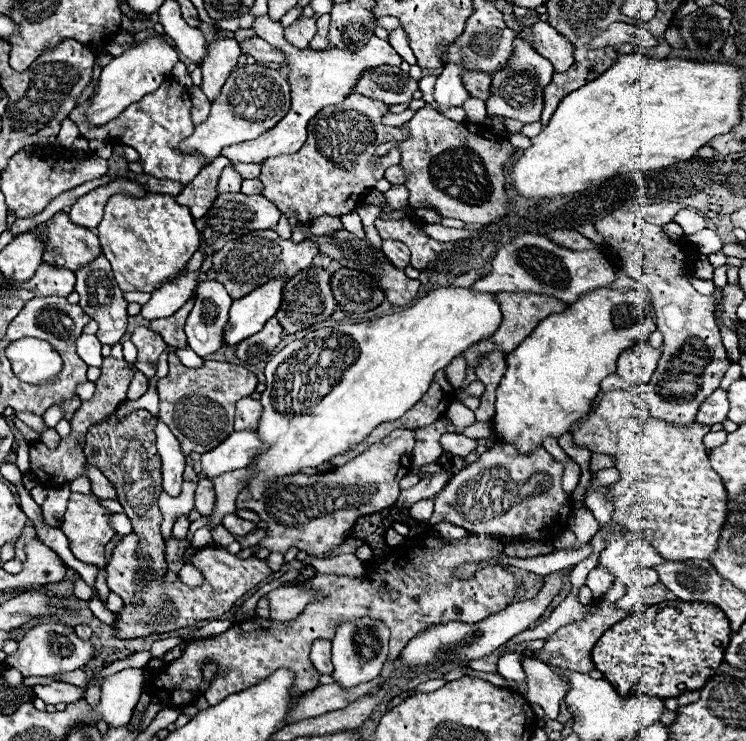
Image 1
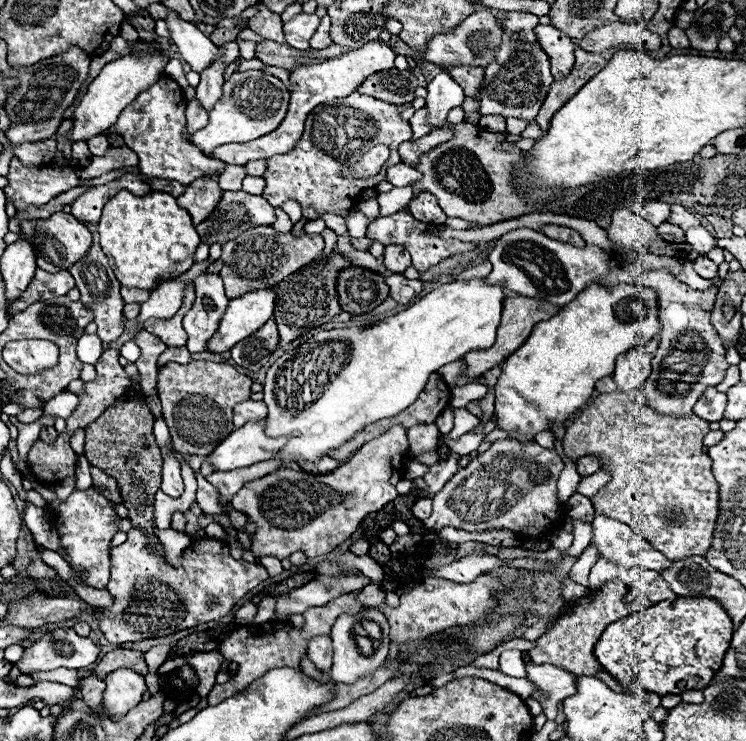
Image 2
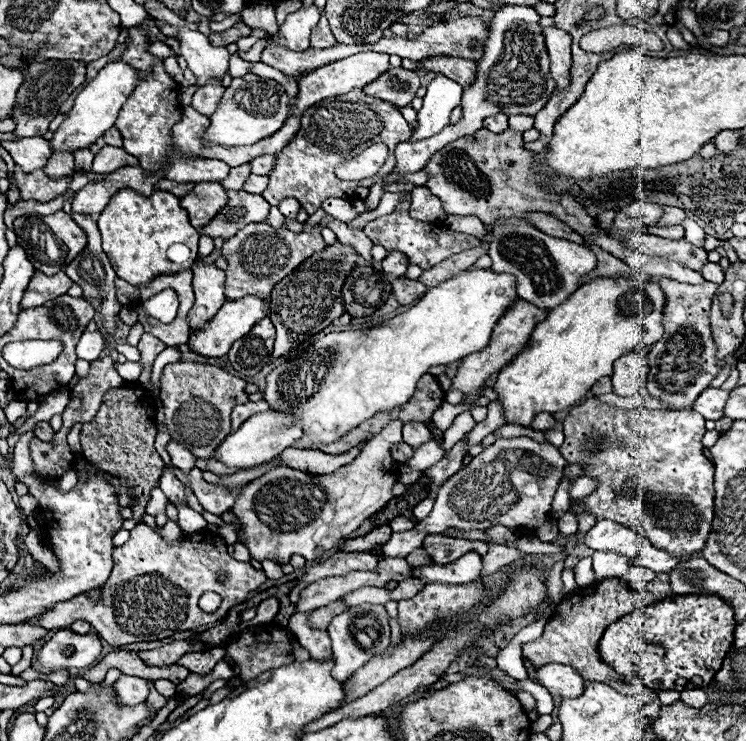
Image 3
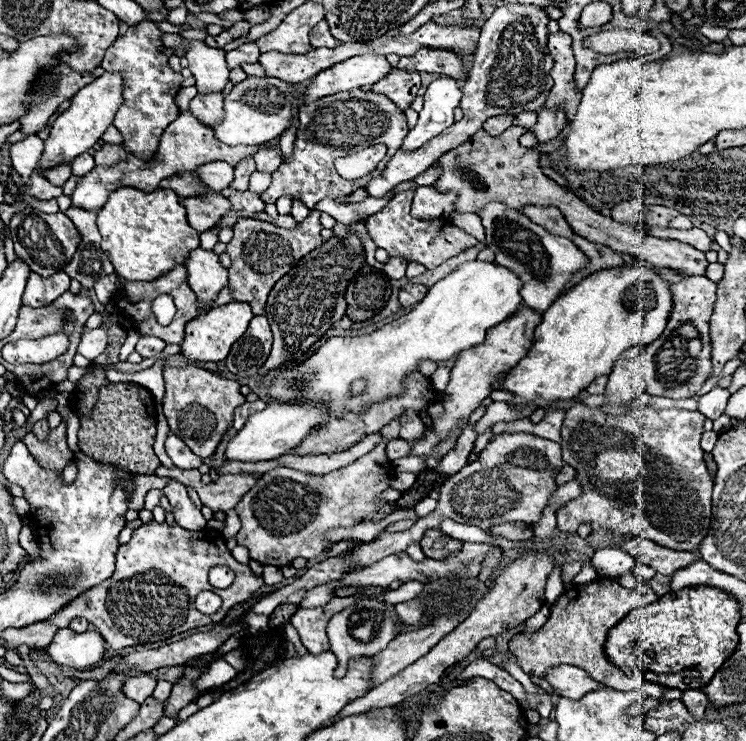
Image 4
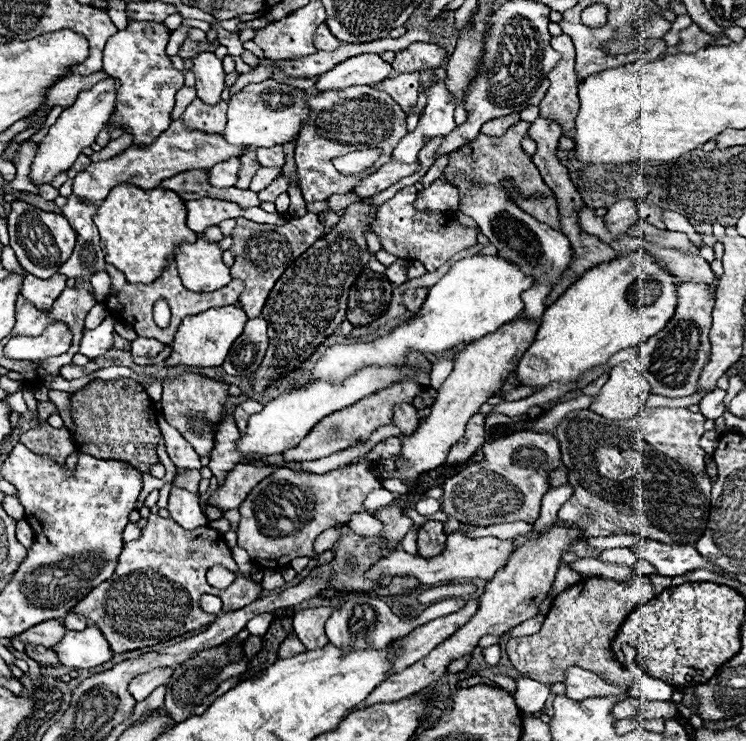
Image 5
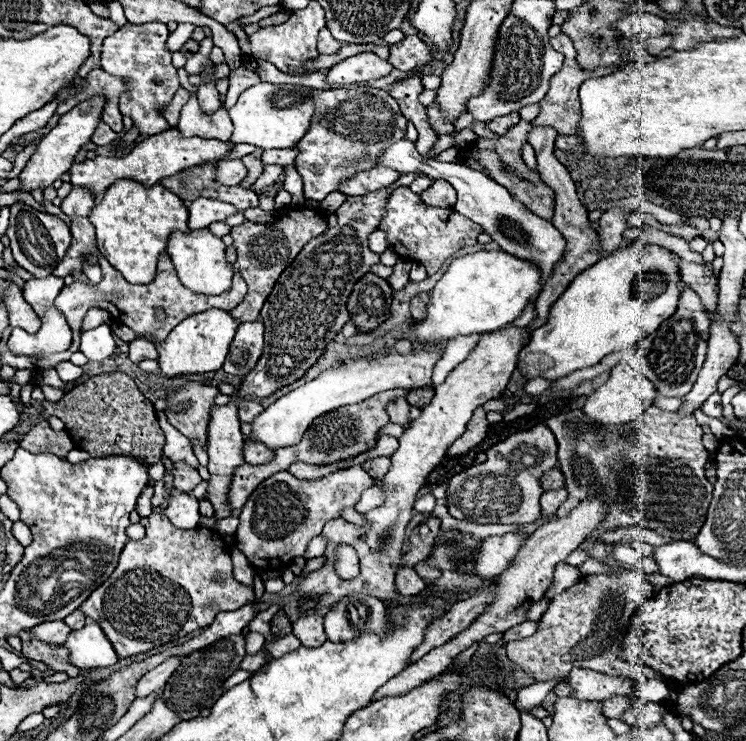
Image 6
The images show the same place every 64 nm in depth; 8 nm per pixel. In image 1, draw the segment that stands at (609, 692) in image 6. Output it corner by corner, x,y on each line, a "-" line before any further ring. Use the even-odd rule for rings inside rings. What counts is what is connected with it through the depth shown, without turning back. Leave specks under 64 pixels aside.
522,656
522,668
526,672
526,684
528,684
526,700
542,706
550,720
556,718
556,714
560,712
560,702
568,692
568,684
536,658

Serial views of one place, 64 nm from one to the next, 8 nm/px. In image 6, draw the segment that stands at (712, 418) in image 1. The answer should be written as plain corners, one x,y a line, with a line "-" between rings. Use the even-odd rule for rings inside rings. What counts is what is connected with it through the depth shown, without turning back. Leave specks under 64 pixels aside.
714,392
704,404
702,404
702,412
710,418
720,418
722,416
722,404
720,404
720,392

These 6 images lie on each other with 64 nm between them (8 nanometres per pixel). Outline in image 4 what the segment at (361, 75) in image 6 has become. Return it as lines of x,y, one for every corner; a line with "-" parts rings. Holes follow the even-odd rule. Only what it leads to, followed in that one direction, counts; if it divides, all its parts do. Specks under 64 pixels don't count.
382,54
352,56
344,62
334,64
332,68
318,72
306,86
302,104
310,104
338,92
348,92
352,88
372,86
376,84
376,80
382,80
382,76
386,76
390,70
392,66

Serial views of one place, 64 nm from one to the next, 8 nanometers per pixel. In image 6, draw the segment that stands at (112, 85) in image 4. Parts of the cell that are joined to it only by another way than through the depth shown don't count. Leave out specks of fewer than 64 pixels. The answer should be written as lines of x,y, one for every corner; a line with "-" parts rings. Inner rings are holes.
94,96
88,98
80,104
76,104
70,112
60,116
60,122
40,140
36,152
32,154
32,158
28,160
26,168
20,172
20,180
22,180
22,188
20,190
34,190
34,188
48,188
52,186
64,172
68,172
72,168
72,162
78,154
78,150
90,142
96,126
102,122
102,110
104,110
106,98
104,96

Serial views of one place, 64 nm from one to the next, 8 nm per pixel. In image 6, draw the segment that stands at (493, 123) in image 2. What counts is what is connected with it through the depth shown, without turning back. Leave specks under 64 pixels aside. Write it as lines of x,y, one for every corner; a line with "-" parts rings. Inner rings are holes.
512,112
512,114
508,114
508,116
500,116
500,118
492,120
492,122
488,122
486,128
492,130
494,134
498,134
498,136
504,136
504,132
508,132
518,120
520,120
518,112

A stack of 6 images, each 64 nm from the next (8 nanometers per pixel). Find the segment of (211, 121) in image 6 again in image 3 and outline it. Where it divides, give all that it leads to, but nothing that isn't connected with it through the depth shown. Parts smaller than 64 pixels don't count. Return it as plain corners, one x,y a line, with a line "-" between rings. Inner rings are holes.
206,82
204,86
198,86
198,92
194,94
192,106
210,118
212,112
216,110
216,104
222,98
222,94
224,94
224,86
220,82

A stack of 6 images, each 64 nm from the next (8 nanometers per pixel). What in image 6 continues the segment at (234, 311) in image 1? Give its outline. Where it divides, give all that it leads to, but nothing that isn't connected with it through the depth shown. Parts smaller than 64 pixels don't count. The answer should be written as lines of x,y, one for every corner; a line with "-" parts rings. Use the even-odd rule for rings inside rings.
212,308
208,312
200,312
194,316
188,316
186,320
182,320
164,342
154,340
152,336
144,336
152,342
158,344
160,348
160,356
158,356
158,364
160,370
166,376
176,376
176,374
202,374
202,372
212,372
218,370
226,358
226,352
230,348
232,336
236,334
240,322
228,312
228,310
218,310

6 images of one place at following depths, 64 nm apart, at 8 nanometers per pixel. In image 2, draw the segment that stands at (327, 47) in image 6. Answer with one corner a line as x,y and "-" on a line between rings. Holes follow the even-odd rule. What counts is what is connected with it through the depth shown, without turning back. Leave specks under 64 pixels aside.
322,16
316,34
310,38
310,48
312,50
322,50
322,48
326,48
332,42
328,30
330,30
330,18
328,16

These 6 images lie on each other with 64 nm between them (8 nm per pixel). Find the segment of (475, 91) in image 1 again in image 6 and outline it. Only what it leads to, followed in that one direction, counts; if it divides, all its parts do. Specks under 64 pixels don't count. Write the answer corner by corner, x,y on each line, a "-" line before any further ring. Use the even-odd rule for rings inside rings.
408,35
401,42
390,46
388,62
398,70
412,72
417,67
430,64
432,58
434,52
428,44
424,44
417,35

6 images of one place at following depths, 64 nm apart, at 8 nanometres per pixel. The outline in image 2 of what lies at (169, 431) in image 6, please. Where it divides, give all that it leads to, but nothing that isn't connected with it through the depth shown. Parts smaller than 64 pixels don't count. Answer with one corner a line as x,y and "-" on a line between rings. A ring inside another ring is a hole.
178,454
178,460
181,464
181,475
185,484
184,494
180,498
170,498
170,496
164,496
164,492
158,492
156,494
156,500
154,500
154,510
156,510
156,526
158,530
166,530
172,522
172,514
174,512
186,512
190,510
190,506
196,499
196,478
194,478
194,472
192,468
188,466
188,460
190,456
182,456

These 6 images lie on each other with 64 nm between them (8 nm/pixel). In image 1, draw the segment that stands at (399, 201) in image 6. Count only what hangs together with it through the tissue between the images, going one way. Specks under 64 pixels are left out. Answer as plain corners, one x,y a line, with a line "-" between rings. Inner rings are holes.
404,218
404,220
376,220
376,228
378,234
384,240
400,240
404,242
410,252
412,252
412,260
410,264
418,270
424,270
430,262
438,260
438,254
442,250
454,248
454,242
436,242
432,238
428,238
414,220

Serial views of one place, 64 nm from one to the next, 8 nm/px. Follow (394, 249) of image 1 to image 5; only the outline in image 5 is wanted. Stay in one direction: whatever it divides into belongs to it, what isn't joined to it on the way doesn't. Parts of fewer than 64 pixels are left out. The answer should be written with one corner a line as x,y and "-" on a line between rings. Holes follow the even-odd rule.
398,258
394,264
390,264
388,268
386,268
386,278
390,280
390,282
394,282
394,284
402,284
402,282
406,282
408,278
406,278
406,270
408,270
408,260
402,260
402,258

